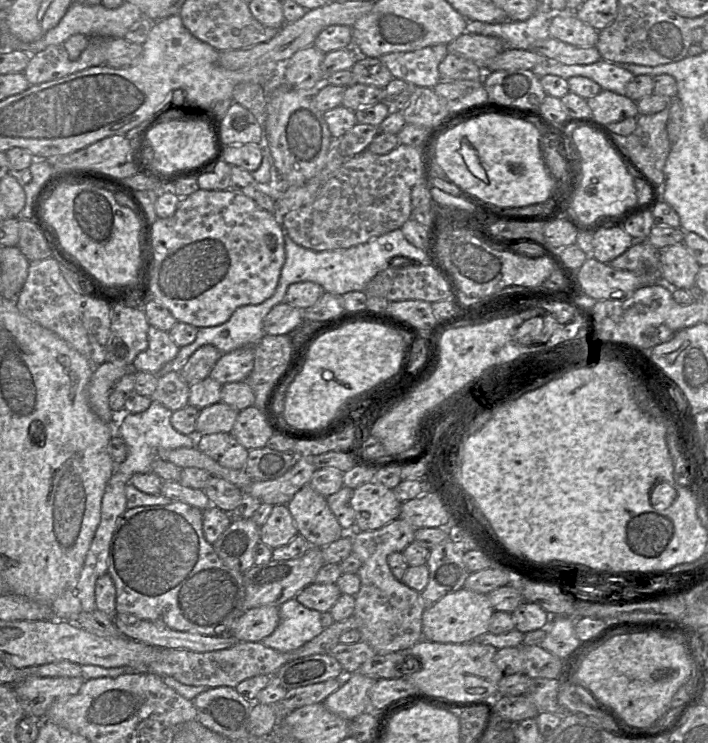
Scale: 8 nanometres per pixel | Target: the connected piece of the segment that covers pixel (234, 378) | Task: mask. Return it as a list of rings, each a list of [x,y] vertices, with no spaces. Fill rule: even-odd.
[[[244,346],[223,353],[211,370],[209,377],[221,384],[244,381],[254,367],[254,346]]]

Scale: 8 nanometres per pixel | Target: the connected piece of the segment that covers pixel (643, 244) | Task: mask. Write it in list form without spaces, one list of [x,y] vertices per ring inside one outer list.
[[[634,241],[623,254],[608,264],[615,269],[633,272],[639,278],[640,286],[662,282],[661,251],[647,241]]]

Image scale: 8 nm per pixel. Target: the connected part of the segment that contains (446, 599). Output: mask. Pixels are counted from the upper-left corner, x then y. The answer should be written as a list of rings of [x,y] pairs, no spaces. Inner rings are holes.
[[[467,588],[448,593],[422,614],[423,639],[438,643],[466,643],[489,631],[490,620],[495,612],[486,594]]]

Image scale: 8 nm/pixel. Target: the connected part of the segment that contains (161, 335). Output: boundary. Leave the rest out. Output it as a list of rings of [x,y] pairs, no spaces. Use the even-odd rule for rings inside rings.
[[[150,325],[147,333],[148,347],[140,352],[132,365],[136,371],[157,373],[165,364],[174,360],[180,347],[174,343],[168,332]]]

